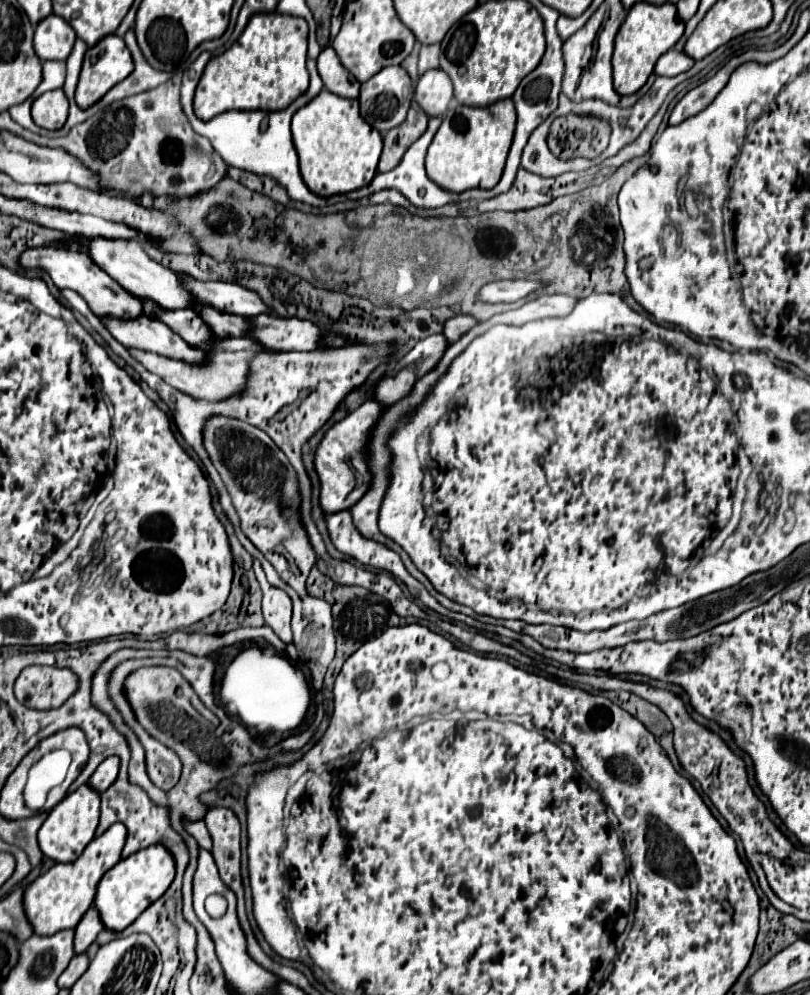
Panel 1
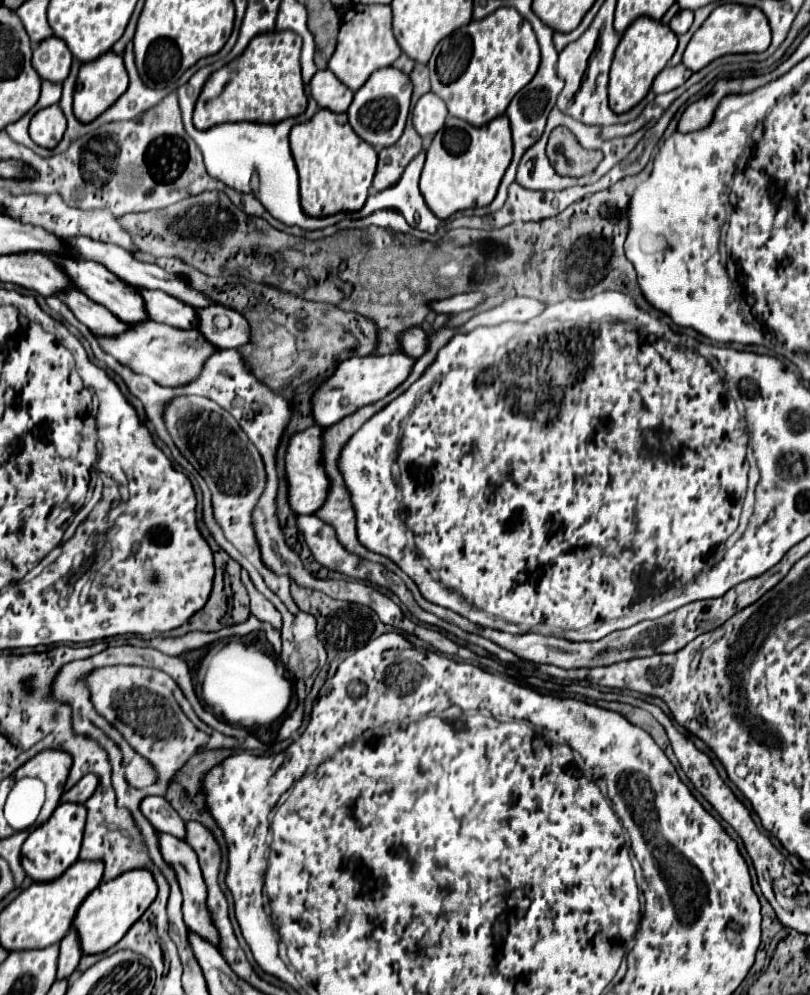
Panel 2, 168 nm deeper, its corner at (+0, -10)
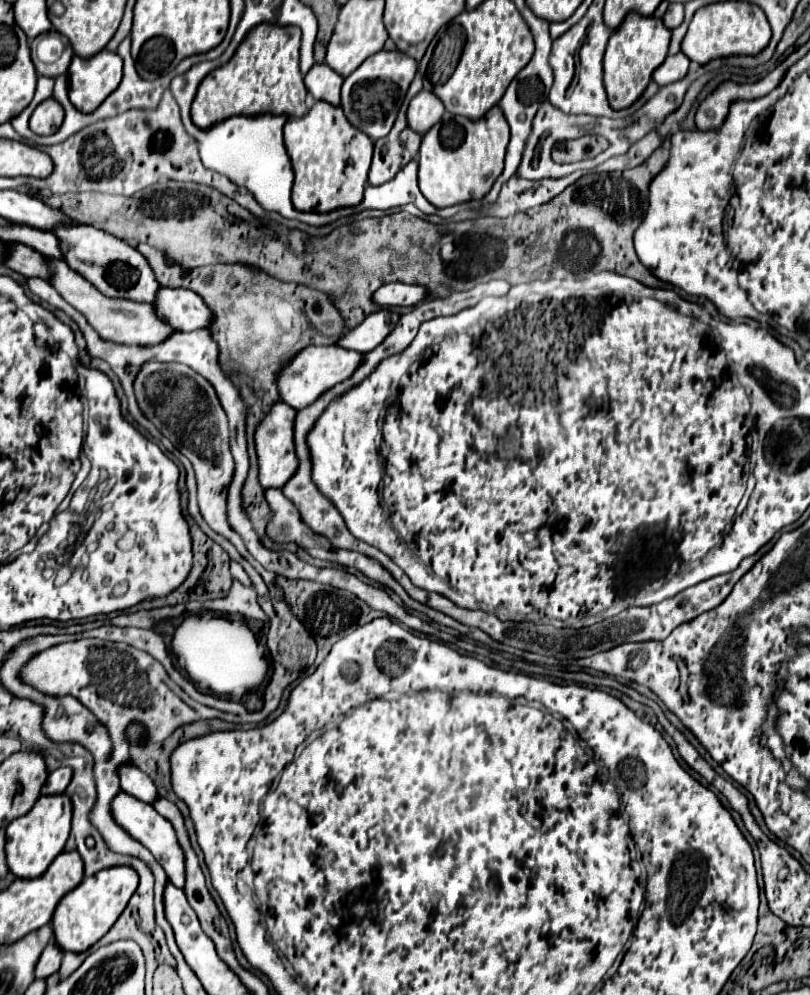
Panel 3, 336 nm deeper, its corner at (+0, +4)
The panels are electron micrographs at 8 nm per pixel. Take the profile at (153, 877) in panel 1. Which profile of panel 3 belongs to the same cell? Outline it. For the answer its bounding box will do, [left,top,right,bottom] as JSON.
[53,867,139,953]

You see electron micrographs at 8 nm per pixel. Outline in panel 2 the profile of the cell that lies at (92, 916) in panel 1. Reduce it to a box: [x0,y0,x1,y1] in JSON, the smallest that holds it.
[57,929,81,979]

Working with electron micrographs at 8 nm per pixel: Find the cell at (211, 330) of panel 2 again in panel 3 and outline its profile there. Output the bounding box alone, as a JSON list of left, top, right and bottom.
[155,289,215,331]

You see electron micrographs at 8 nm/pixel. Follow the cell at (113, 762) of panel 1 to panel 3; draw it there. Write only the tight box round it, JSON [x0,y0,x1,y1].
[43,767,73,795]

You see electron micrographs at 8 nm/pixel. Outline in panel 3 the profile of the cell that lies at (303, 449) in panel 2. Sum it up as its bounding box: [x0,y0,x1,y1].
[255,403,299,489]

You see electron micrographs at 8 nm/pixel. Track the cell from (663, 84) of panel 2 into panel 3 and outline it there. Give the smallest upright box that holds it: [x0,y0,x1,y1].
[653,53,689,85]

